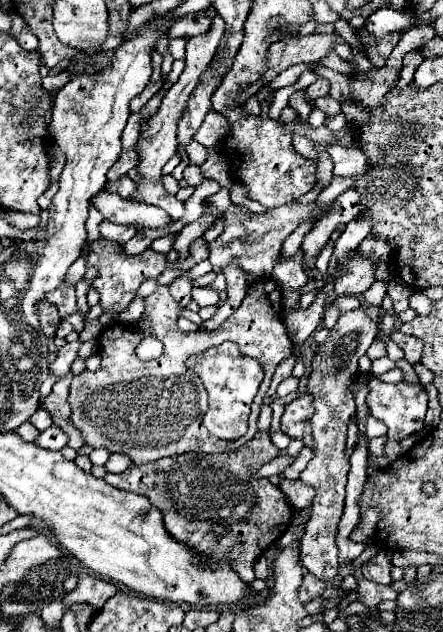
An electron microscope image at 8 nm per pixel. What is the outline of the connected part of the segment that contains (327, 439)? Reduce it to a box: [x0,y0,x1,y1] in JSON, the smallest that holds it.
[300,307,378,581]

